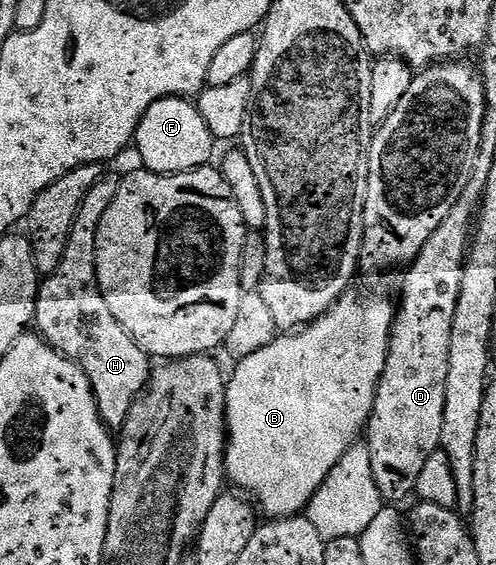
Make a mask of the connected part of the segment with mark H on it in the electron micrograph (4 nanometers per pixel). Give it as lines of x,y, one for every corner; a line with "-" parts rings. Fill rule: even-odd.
106,173
101,181
88,189
88,197
84,197
78,206
60,265
41,280
34,314
37,334
48,346
84,369
102,419
111,429
120,429
125,424
132,405
145,391
152,370
151,356
146,355
128,329
112,317
112,309
108,309
108,301
104,301
96,273
96,233
100,221
104,221
104,213
108,213
112,201
116,201
119,182
119,176

